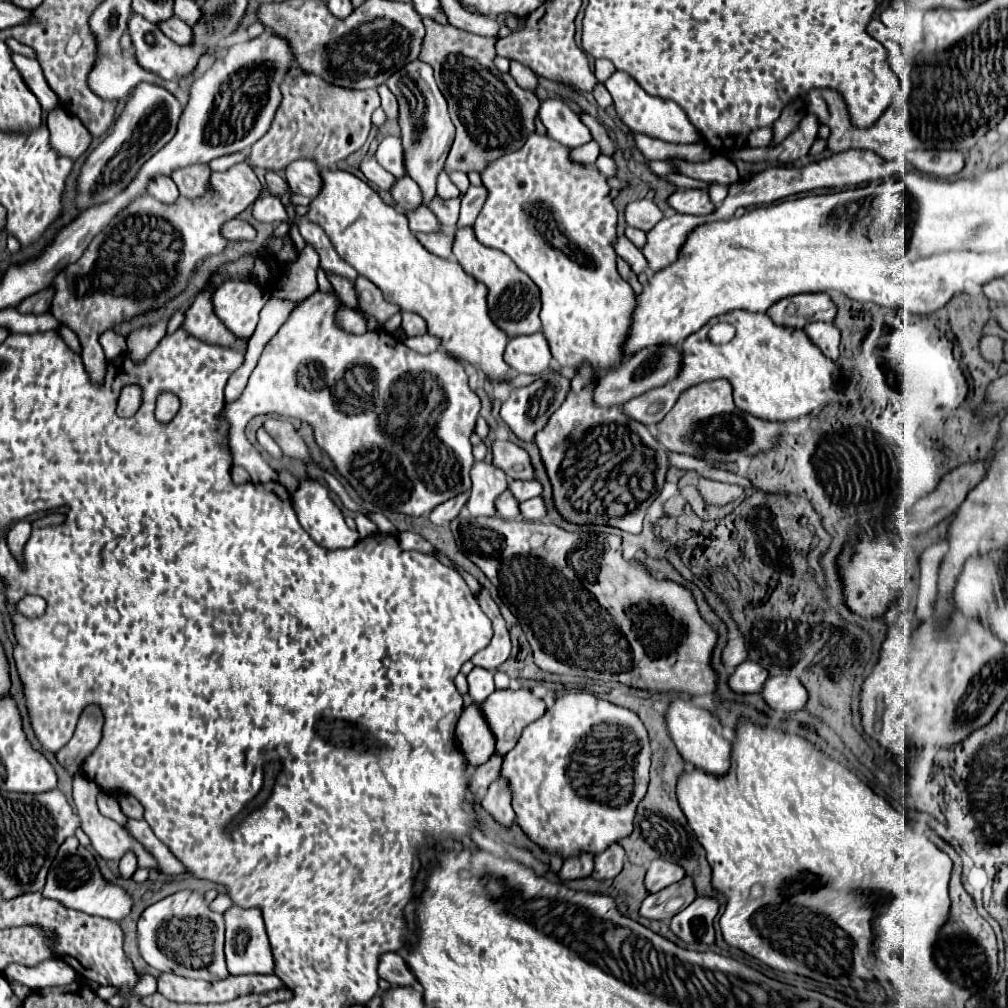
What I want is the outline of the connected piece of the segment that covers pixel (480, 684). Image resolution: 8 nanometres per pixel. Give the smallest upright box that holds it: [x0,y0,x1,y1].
[467,667,495,705]

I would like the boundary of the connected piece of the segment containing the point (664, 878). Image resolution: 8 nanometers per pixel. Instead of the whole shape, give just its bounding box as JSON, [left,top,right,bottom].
[645,859,685,893]

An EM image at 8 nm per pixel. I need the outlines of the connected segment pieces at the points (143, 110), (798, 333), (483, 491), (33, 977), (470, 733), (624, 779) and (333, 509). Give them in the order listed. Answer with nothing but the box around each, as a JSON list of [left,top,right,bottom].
[[71,81,181,211],[623,313,861,425],[467,461,507,517],[5,959,77,989],[455,705,495,767],[501,693,649,859],[293,481,359,549]]

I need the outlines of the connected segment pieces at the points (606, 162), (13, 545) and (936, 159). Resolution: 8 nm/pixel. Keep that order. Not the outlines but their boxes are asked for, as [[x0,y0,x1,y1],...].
[[597,155,617,177],[7,521,31,559],[909,151,963,177]]

